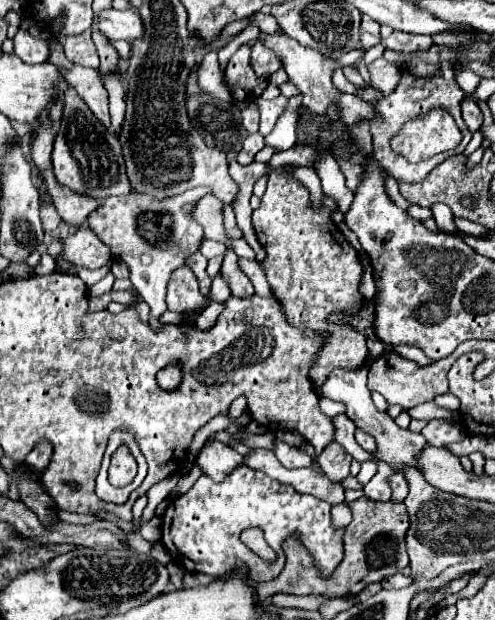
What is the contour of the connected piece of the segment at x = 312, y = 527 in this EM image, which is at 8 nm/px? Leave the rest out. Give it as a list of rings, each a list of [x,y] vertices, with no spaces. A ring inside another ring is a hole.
[[[249,466],[235,468],[221,484],[213,482],[209,476],[201,476],[193,488],[167,506],[163,514],[161,526],[161,542],[167,548],[171,560],[183,566],[189,572],[203,572],[211,576],[231,574],[235,566],[247,566],[251,570],[251,578],[257,582],[273,580],[281,574],[285,558],[283,558],[283,542],[297,534],[299,542],[313,556],[315,566],[319,568],[323,578],[335,570],[335,566],[343,560],[343,532],[331,526],[331,506],[315,496],[299,494],[291,486],[279,484],[269,478],[265,472],[253,470]],[[245,528],[261,528],[265,542],[277,552],[275,562],[265,562],[255,556],[241,540],[241,532]]]

